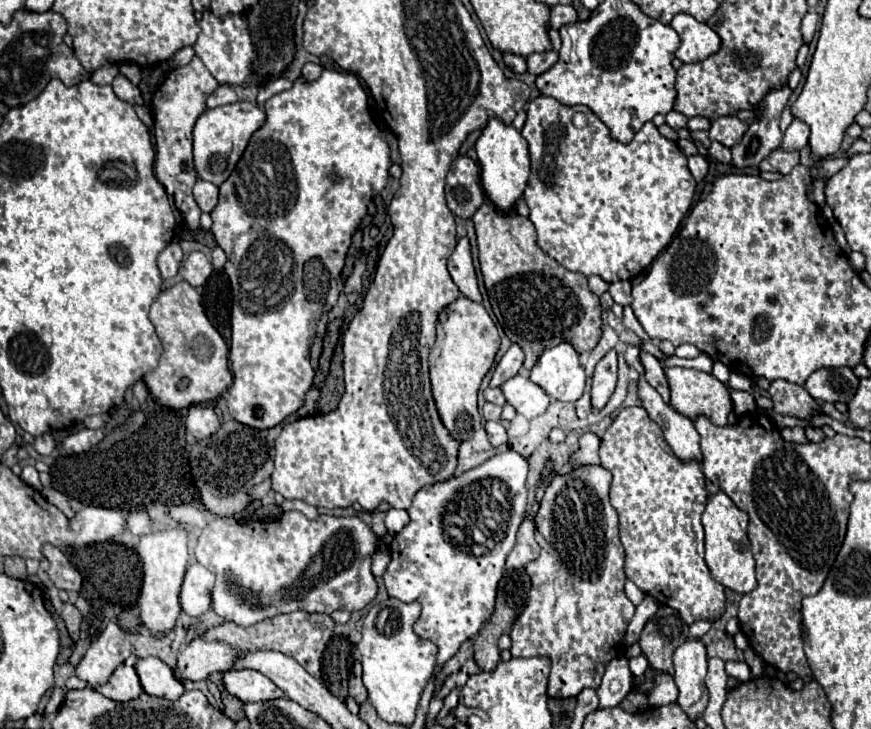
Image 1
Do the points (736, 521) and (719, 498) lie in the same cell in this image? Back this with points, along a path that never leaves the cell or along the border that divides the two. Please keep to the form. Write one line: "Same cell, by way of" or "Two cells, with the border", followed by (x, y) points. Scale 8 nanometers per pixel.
Same cell, by way of (727, 518), (715, 502)

